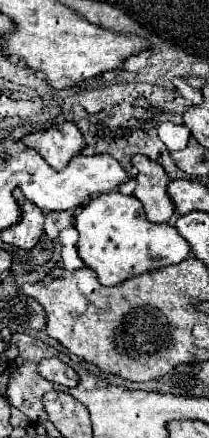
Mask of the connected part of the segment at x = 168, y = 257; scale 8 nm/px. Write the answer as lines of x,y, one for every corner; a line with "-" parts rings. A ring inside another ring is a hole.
106,192
92,198
74,220
74,228
80,232
78,254
88,268
98,274
104,286
116,286
142,272
178,264
188,258
190,246
170,224
154,224
146,220
142,202
134,196
120,192

